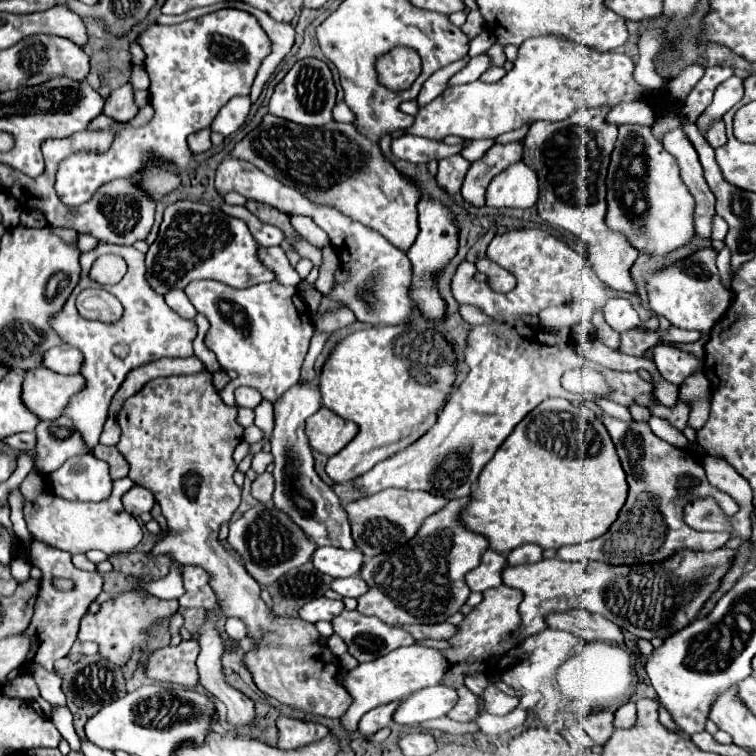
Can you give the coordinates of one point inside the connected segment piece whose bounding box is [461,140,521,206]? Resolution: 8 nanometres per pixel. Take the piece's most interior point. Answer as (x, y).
(481, 172)

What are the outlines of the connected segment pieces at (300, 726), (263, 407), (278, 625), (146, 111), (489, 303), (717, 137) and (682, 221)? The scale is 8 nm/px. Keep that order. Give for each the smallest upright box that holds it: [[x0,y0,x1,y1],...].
[[277,716,329,750],[255,400,273,444],[117,370,351,718],[128,104,154,127],[353,228,599,500],[705,120,727,148],[605,124,695,258]]

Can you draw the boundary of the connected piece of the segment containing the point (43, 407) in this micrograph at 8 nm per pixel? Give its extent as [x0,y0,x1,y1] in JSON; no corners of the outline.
[21,368,85,420]

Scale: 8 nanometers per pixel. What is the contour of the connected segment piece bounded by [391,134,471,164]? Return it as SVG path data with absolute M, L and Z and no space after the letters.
M405 134L401 138L395 138L391 142L391 156L393 158L401 158L401 160L409 160L413 164L423 164L429 162L433 158L441 160L453 154L459 154L463 148L467 148L471 144L471 140L463 140L461 144L455 146L447 146L443 142L435 142L435 140L425 140L421 136L413 136L413 134Z

